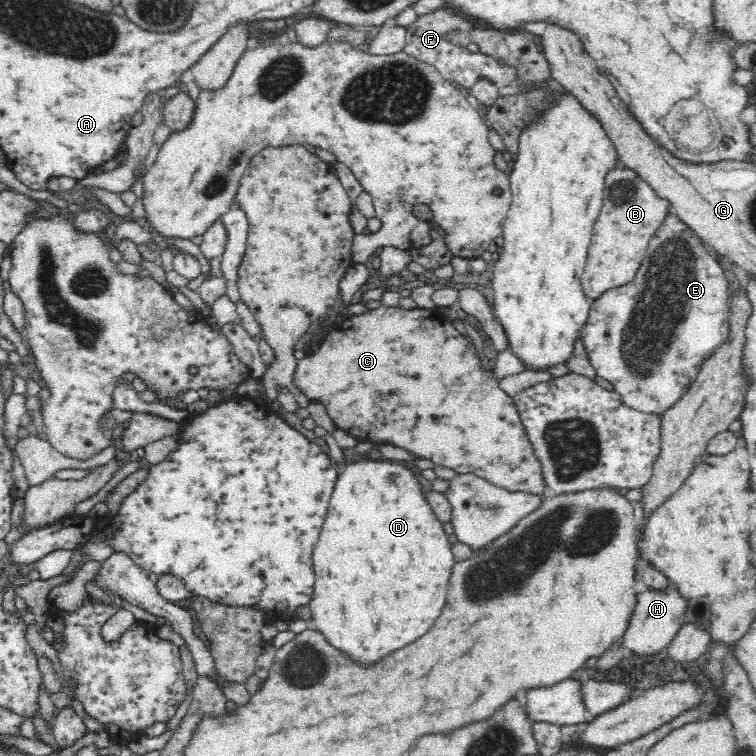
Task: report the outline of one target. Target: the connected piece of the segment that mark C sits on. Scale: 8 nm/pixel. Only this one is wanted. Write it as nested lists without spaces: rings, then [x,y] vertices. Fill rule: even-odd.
[[[379,307],[370,309],[360,316],[346,316],[344,319],[339,319],[334,325],[334,330],[330,330],[326,342],[320,346],[320,352],[312,358],[305,357],[299,360],[295,381],[309,399],[320,399],[326,405],[328,414],[338,429],[355,436],[358,441],[394,444],[394,446],[405,448],[419,458],[431,460],[435,465],[440,464],[440,466],[452,468],[459,474],[478,476],[508,492],[523,492],[530,495],[544,494],[545,488],[541,484],[539,464],[533,458],[532,451],[529,450],[529,443],[525,442],[524,431],[512,398],[498,387],[494,373],[482,368],[470,339],[462,336],[454,327],[452,320],[437,312],[436,309]]]

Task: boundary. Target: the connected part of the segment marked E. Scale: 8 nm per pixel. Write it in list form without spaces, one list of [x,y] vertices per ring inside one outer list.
[[[672,212],[656,232],[656,238],[652,238],[636,278],[630,284],[611,288],[589,301],[587,319],[578,329],[576,338],[582,343],[595,376],[612,386],[611,391],[621,407],[644,415],[661,416],[680,400],[696,380],[699,366],[704,362],[704,352],[710,357],[714,348],[728,336],[731,302],[727,285],[723,264],[708,254],[695,232]]]

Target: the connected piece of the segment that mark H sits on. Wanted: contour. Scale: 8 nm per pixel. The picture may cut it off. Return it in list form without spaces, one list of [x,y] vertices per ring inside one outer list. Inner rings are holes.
[[[666,584],[662,588],[648,587],[638,592],[634,598],[634,608],[628,617],[628,624],[623,634],[623,645],[628,652],[638,654],[658,653],[674,641],[680,628],[685,624],[689,602],[680,589],[674,584]]]

